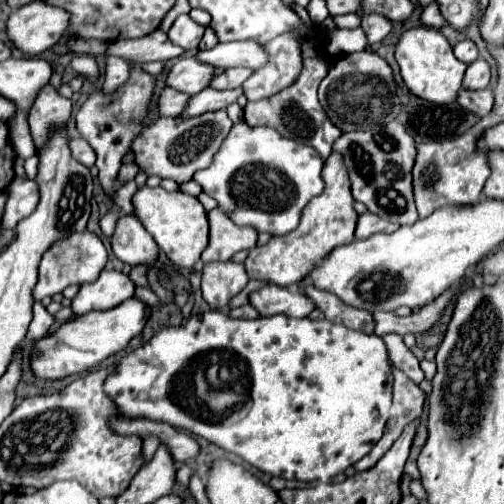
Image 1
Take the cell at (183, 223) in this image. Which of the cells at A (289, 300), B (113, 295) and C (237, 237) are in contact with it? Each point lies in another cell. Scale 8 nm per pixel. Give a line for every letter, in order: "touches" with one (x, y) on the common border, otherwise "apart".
A: apart
B: apart
C: touches (208, 235)

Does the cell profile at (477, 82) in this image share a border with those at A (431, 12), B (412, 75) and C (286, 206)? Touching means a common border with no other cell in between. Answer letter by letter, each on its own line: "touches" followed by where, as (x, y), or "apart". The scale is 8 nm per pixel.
A: apart
B: touches (463, 76)
C: apart

